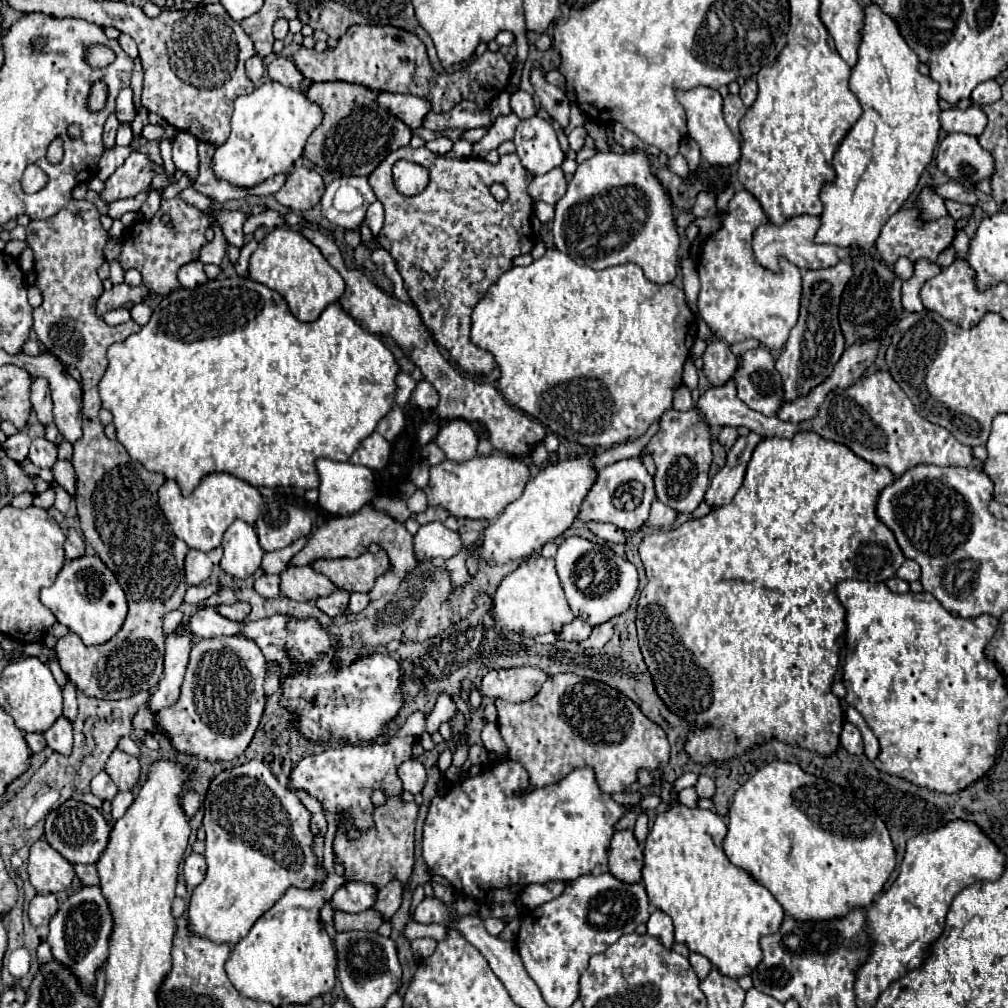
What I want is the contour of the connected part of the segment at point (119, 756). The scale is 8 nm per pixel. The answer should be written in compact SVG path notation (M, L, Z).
M120 749L112 753L106 765L106 773L116 783L118 791L132 791L140 779L140 761Z

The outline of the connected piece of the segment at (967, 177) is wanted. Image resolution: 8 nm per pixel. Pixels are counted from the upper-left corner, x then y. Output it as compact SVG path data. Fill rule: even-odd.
M950 133L936 151L938 169L962 185L974 185L992 175L992 157L980 149L976 137L966 133Z

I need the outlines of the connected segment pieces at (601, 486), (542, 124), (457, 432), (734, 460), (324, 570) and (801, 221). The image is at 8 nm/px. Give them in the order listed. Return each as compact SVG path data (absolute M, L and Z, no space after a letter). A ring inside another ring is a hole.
M624 459L618 463L612 463L598 471L598 477L594 485L590 487L588 495L584 497L582 509L578 519L580 521L604 521L612 523L622 531L638 531L650 513L650 505L656 499L654 481L652 475L646 471L646 467L638 459Z
M536 115L530 119L524 119L518 125L514 143L516 143L516 154L521 164L532 175L548 173L550 169L560 167L564 161L564 153L560 149L556 131L548 121ZM524 133L530 133L530 137Z
M454 419L454 421L446 423L438 431L434 441L444 451L448 461L464 463L464 461L470 461L476 457L478 437L476 437L474 429L470 427L470 423L464 419Z
M750 433L746 437L738 437L736 445L728 451L726 465L714 475L714 479L710 481L710 487L706 491L704 501L710 505L710 509L718 509L722 505L728 505L734 499L736 491L740 489L740 485L744 481L746 465L752 457L752 451L760 439L762 437L756 433Z
M384 549L378 553L362 553L356 559L318 559L312 569L326 575L338 589L348 593L368 593L374 581L390 569L390 561Z
M800 215L800 217L792 217L788 219L784 225L760 225L754 233L754 255L756 261L772 271L778 271L778 259L786 257L788 261L792 261L796 267L800 267L802 271L808 269L822 269L822 267L832 267L844 259L848 259L852 255L852 247L836 247L836 245L818 245L814 243L816 231L820 227L820 217L812 217L812 215Z

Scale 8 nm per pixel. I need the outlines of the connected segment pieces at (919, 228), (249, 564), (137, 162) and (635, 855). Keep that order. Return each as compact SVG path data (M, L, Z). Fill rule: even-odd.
M902 209L902 211L894 213L882 227L880 237L876 239L876 247L888 265L896 263L896 259L902 255L908 257L910 261L916 261L920 257L928 257L928 259L936 261L938 253L952 243L956 234L956 222L950 215L930 221L930 223L922 223L918 219L918 215L920 213L916 209L908 209L908 211Z
M234 521L222 539L222 561L220 567L224 573L234 579L246 579L256 573L262 561L262 549L252 525L244 521Z
M132 151L132 155L124 161L124 165L118 167L112 173L112 177L106 181L106 187L100 193L100 197L106 203L134 197L152 183L156 173L158 173L158 165L146 153Z
M632 831L614 833L608 851L610 873L624 883L638 883L642 879L642 861L642 847L634 839Z

